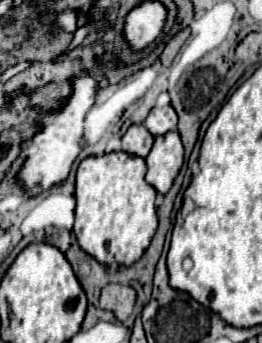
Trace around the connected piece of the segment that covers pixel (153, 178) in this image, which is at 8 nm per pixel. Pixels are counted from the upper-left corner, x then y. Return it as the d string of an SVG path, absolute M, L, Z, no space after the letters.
M168 132L154 140L154 148L146 158L146 182L160 194L166 194L184 162L184 148L178 132Z

